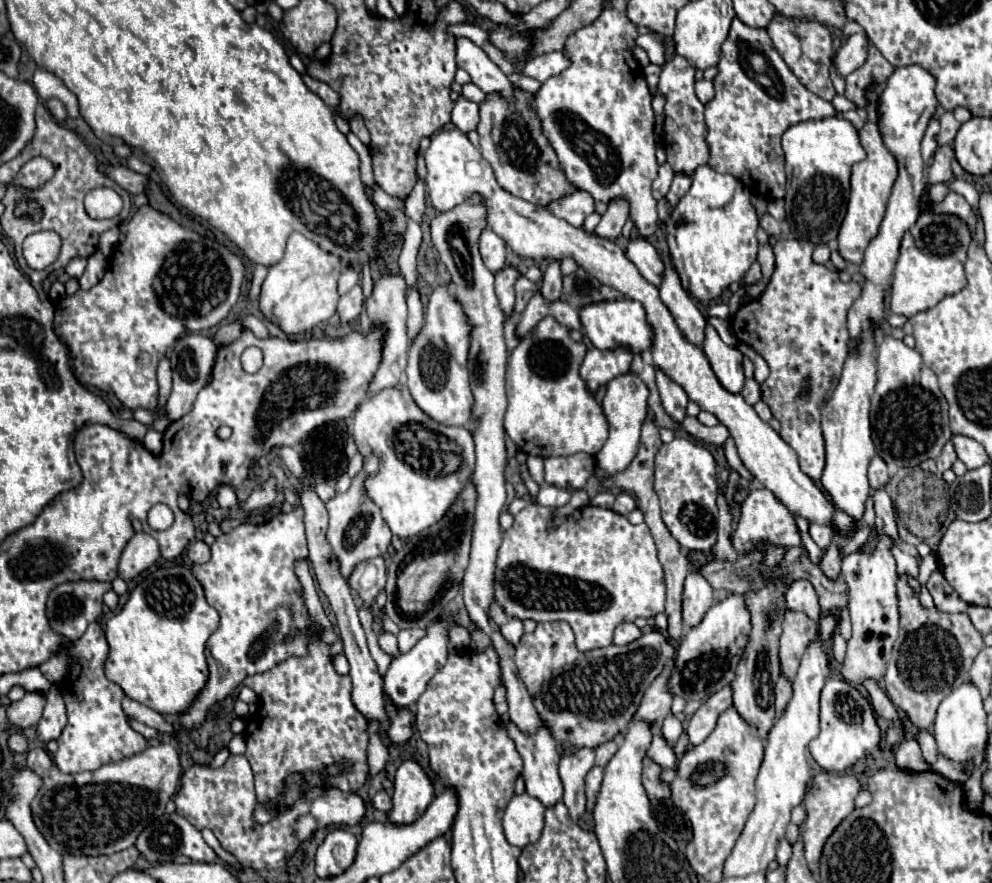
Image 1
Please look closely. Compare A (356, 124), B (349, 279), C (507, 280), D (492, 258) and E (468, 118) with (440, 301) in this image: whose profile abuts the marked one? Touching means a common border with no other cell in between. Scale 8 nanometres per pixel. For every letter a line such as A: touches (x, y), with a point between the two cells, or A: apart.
A: apart
B: apart
C: apart
D: apart
E: apart

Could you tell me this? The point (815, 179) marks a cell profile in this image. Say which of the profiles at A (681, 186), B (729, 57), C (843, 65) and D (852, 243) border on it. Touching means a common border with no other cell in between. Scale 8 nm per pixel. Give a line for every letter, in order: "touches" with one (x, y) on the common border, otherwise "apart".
A: apart
B: touches (783, 150)
C: apart
D: touches (850, 182)

